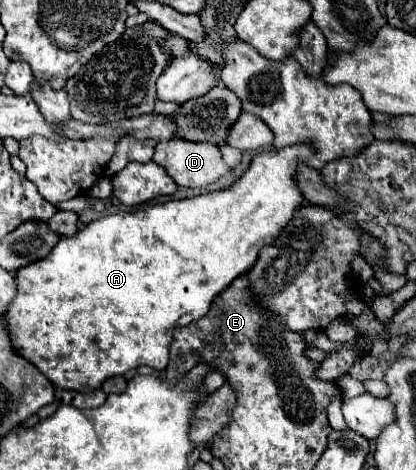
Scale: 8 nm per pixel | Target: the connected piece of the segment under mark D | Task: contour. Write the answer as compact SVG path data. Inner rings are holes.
M171 138L155 146L153 162L167 168L169 176L185 188L201 188L225 176L229 166L221 160L219 148L207 142L187 142Z

